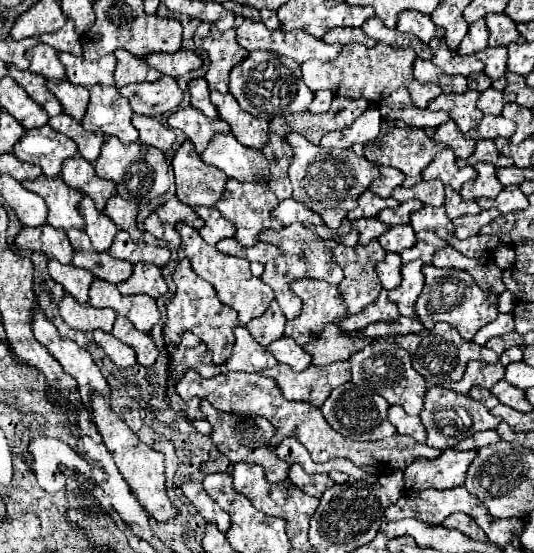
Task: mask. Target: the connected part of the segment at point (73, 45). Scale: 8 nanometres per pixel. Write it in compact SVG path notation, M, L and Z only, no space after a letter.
M67 20L67 24L59 32L43 34L43 36L39 36L39 40L43 44L49 44L55 52L71 52L73 56L81 56L81 42L79 42L79 36L77 36L71 20Z

